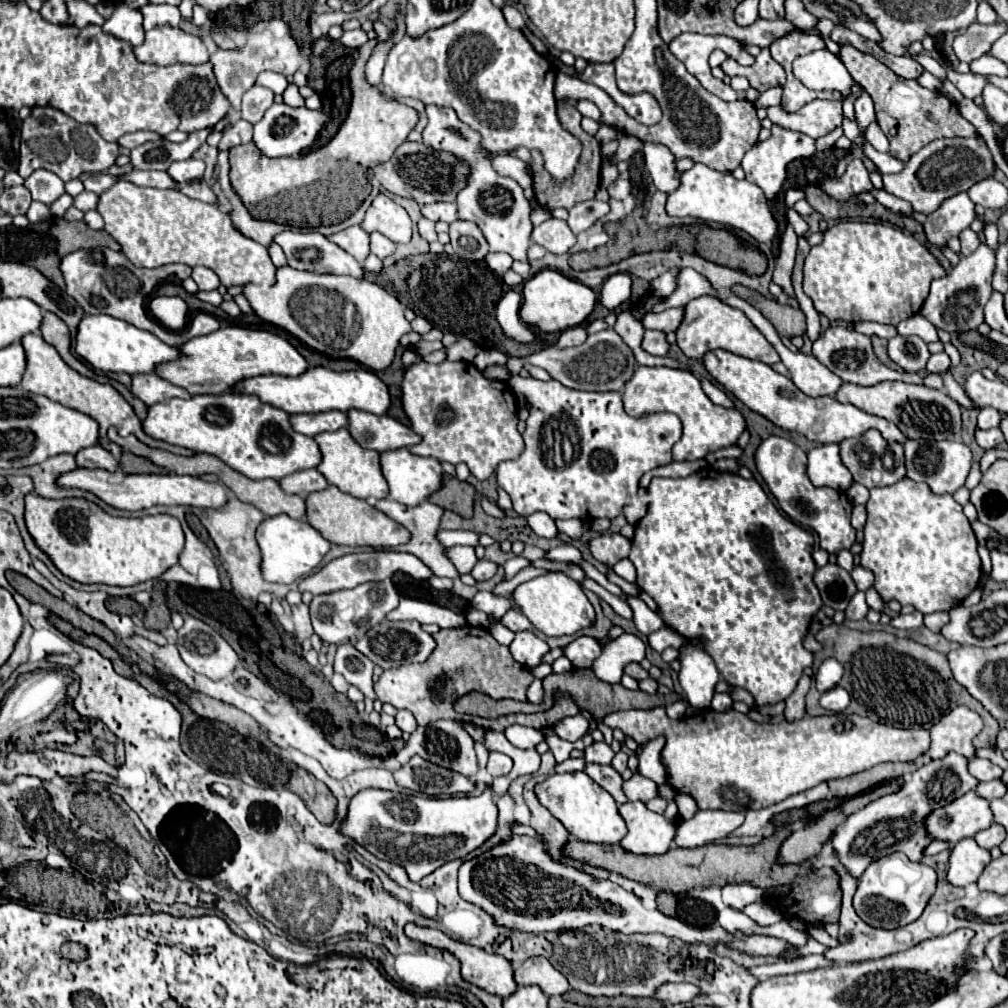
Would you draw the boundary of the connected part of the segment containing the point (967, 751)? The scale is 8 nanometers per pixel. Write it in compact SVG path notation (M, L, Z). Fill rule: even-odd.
M958 706L943 714L936 722L936 732L932 732L932 744L928 754L932 758L942 758L946 752L954 750L966 758L974 756L972 738L982 730L982 718L966 708Z

